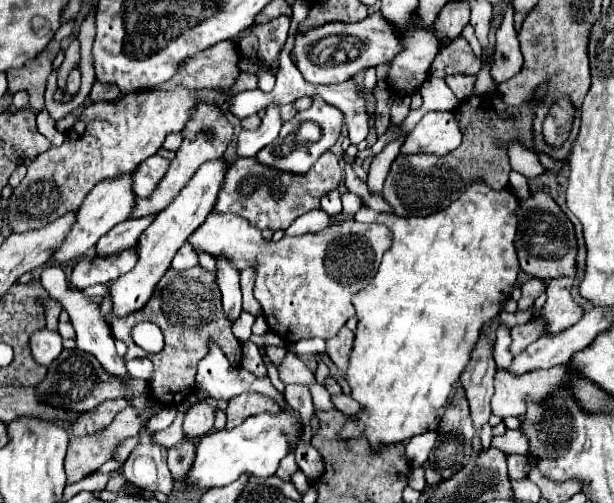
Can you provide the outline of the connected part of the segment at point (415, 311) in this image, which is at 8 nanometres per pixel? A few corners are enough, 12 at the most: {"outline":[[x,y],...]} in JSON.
{"outline":[[517,198],[361,208],[393,244],[353,296],[337,432],[427,432],[519,266]]}

